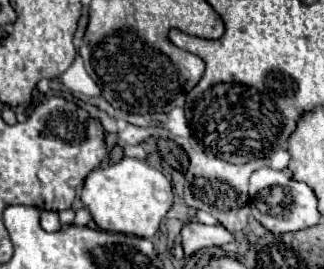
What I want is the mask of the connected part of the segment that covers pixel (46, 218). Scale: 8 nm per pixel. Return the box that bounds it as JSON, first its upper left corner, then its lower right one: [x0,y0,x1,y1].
[40,211,62,231]

